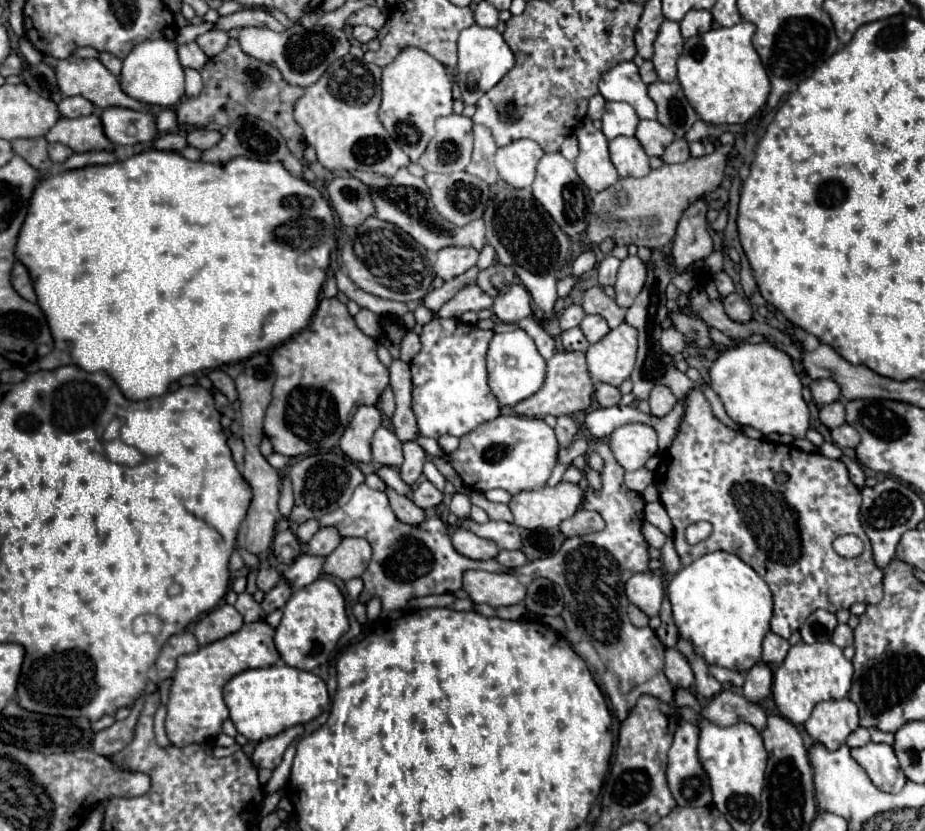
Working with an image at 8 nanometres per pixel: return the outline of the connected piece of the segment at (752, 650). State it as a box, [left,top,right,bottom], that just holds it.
[668,551,772,671]

